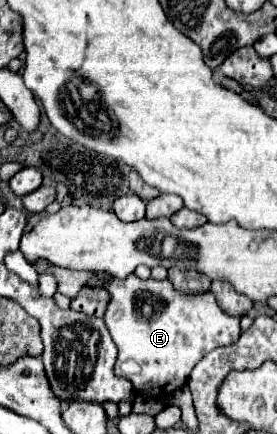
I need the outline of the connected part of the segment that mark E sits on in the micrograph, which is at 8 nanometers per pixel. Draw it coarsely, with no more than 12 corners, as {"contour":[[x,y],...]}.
{"contour":[[134,273],[106,287],[114,373],[172,394],[240,337],[212,291]]}

